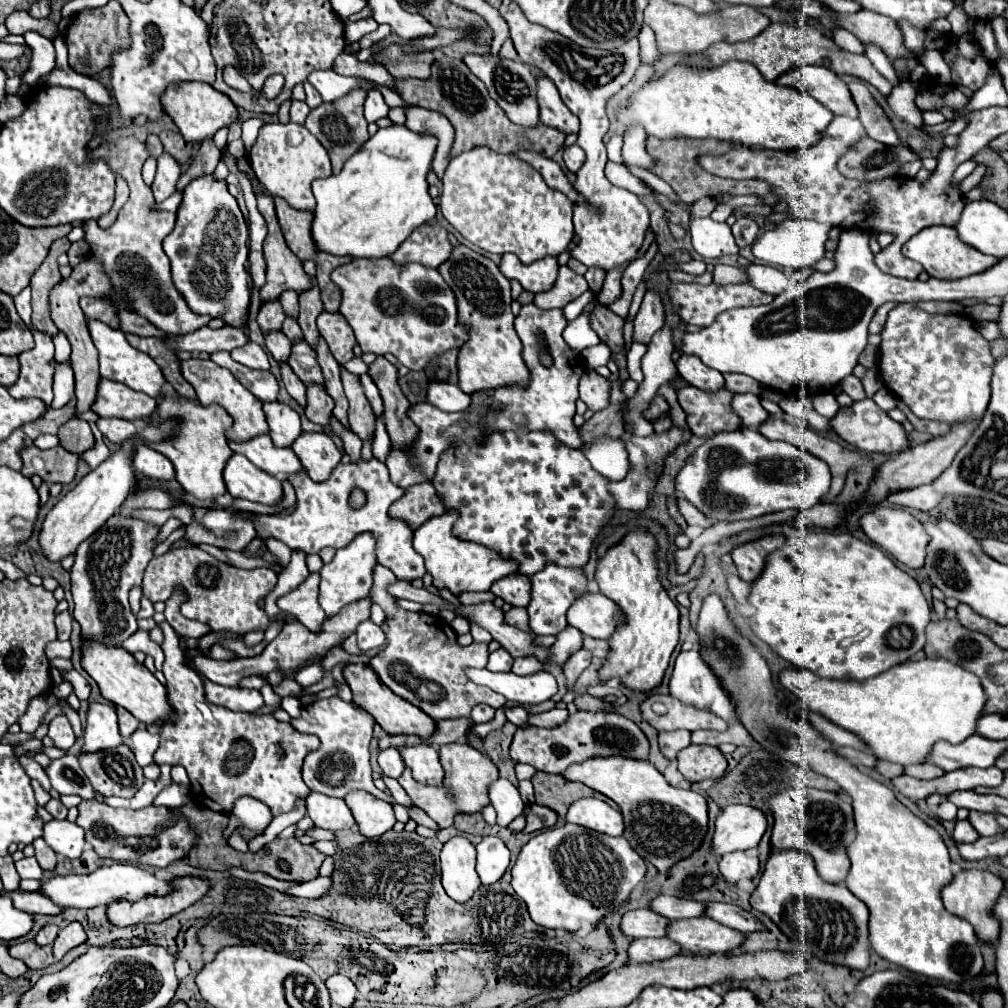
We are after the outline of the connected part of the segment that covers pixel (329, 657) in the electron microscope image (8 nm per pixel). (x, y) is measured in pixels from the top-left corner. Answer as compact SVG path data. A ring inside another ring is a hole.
M337 645L337 647L333 647L333 649L327 651L327 655L323 659L323 667L325 667L325 671L331 671L337 663L347 665L349 661L351 661L351 655L343 649L343 645Z

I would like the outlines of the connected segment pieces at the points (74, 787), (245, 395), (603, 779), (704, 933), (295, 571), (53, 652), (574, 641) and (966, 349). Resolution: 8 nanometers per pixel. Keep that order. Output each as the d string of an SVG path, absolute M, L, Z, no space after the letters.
M63 755L59 759L51 759L45 773L51 781L51 787L61 795L81 795L83 799L93 799L95 795L75 755Z
M183 361L181 363L181 371L183 377L195 387L197 391L197 399L203 407L207 405L221 405L231 417L233 417L233 427L227 431L227 439L235 441L235 443L245 443L257 435L265 435L269 433L269 425L267 419L263 415L263 403L249 393L233 375L229 369L223 369L219 365L207 365L207 361Z
M621 757L589 759L563 773L569 781L581 781L613 799L623 815L623 837L659 873L667 873L675 863L697 851L707 835L707 801L701 793L673 787L651 761L631 761Z
M701 915L693 919L669 921L667 939L677 943L683 951L709 955L709 953L725 953L735 949L737 945L741 945L745 935Z
M293 551L291 561L287 567L283 567L283 571L279 571L279 583L277 587L265 597L265 613L269 617L275 617L279 613L279 607L275 605L275 601L279 601L283 595L287 595L289 591L293 591L301 581L305 581L309 575L307 569L307 553L305 551Z
M51 641L47 647L45 647L45 653L47 657L53 661L57 657L63 657L63 659L71 659L73 649L69 641Z
M569 625L563 633L559 633L555 637L555 643L549 649L551 649L551 655L553 655L551 659L557 665L563 665L565 661L571 659L571 655L575 655L577 651L583 649L583 633Z
M899 303L889 311L881 331L879 373L887 389L891 389L909 409L923 419L955 423L959 419L981 419L991 397L991 377L995 359L989 341L975 329L965 315L931 315L913 303Z

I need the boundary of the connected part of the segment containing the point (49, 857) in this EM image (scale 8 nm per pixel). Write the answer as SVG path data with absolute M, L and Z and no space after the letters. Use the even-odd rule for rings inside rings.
M41 837L33 841L33 847L35 847L35 859L41 865L41 869L53 869L57 865L55 851Z

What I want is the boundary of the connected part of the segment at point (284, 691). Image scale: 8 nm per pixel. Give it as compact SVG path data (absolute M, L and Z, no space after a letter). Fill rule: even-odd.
M283 679L277 687L273 687L273 691L281 697L297 697L299 699L303 695L305 687L299 685L295 679Z

